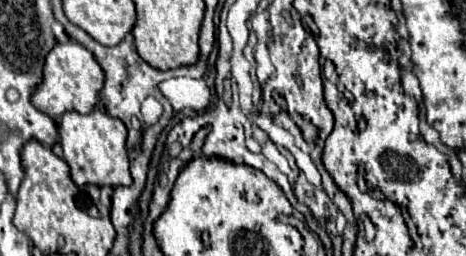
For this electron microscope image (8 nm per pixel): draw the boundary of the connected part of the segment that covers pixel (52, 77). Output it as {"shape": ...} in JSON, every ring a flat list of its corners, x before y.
{"shape":[[67,40,65,44,57,42,53,50,45,56,43,80,39,86,33,88,31,104,51,118,63,116,67,110,87,114,97,104,97,96,103,86,103,80,105,80,105,74,101,66,85,46,81,46,75,40]]}

